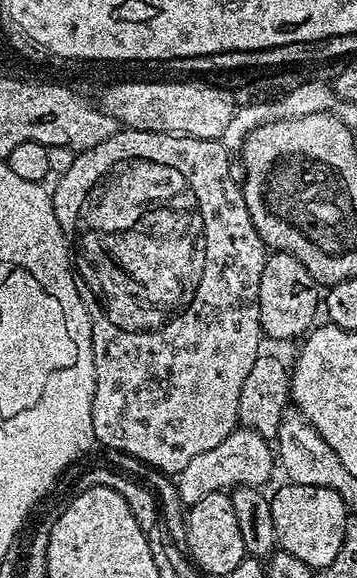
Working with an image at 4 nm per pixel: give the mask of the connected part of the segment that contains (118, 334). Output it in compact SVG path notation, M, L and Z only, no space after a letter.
M117 130L110 138L98 142L98 146L76 152L70 168L59 173L56 189L51 189L54 218L62 226L64 240L72 257L74 275L78 281L78 294L90 314L92 322L92 357L94 358L94 402L92 425L99 443L125 452L136 460L156 468L160 474L177 474L192 458L208 450L214 450L231 432L238 428L238 394L242 382L250 374L256 357L261 355L260 311L258 310L258 282L262 278L262 266L266 259L266 246L254 230L244 206L241 189L232 181L228 169L228 152L219 139L199 140L189 136L171 136L161 132Z

